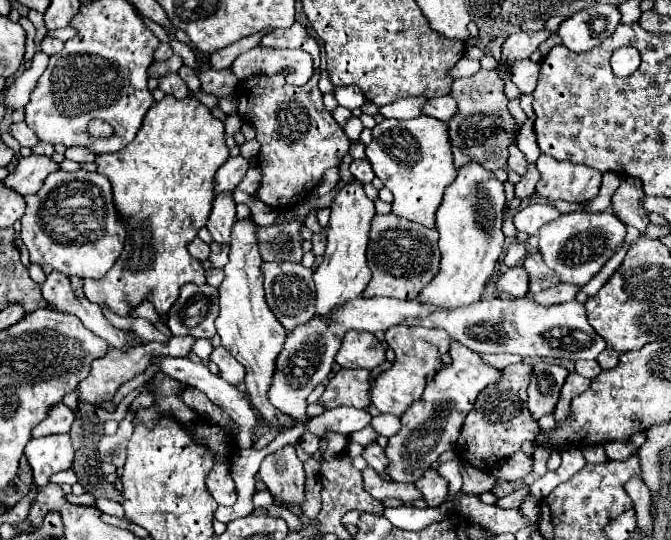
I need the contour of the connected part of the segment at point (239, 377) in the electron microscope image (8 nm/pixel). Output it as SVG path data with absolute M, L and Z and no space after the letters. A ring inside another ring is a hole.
M226 347L214 349L210 361L214 361L220 367L222 379L226 379L230 385L238 385L244 381L244 365L240 365Z

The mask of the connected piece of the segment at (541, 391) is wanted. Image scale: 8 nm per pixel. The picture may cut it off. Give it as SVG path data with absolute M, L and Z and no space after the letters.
M540 361L534 365L532 381L528 387L528 409L532 419L538 421L544 415L550 415L560 399L560 389L564 385L568 371L560 365Z

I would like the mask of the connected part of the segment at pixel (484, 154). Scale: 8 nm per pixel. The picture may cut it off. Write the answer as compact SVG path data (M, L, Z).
M480 69L474 77L456 79L452 83L450 95L458 103L458 113L450 119L448 131L456 169L464 167L464 163L470 163L472 159L476 159L476 163L480 163L488 171L506 165L508 145L514 135L514 119L506 109L508 99L504 97L502 89L504 83L498 79L498 73L484 69Z

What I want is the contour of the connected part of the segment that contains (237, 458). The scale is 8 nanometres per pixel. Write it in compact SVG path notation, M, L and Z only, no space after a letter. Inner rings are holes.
M290 429L280 433L272 443L268 443L264 449L242 449L234 455L232 459L232 479L236 483L236 493L238 501L232 507L218 507L216 519L222 523L230 523L232 519L238 517L248 517L254 513L254 503L252 495L256 491L256 473L260 469L260 463L264 457L272 455L272 451L284 447L286 443L294 443L294 435L290 435Z

